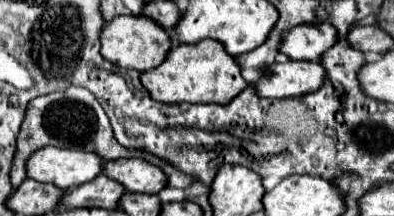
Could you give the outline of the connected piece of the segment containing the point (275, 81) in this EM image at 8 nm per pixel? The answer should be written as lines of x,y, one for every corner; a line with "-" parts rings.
287,61
275,63
271,69
265,71
265,77
257,81
259,97
301,97
307,93
315,93
323,87
327,79
327,71
317,61

